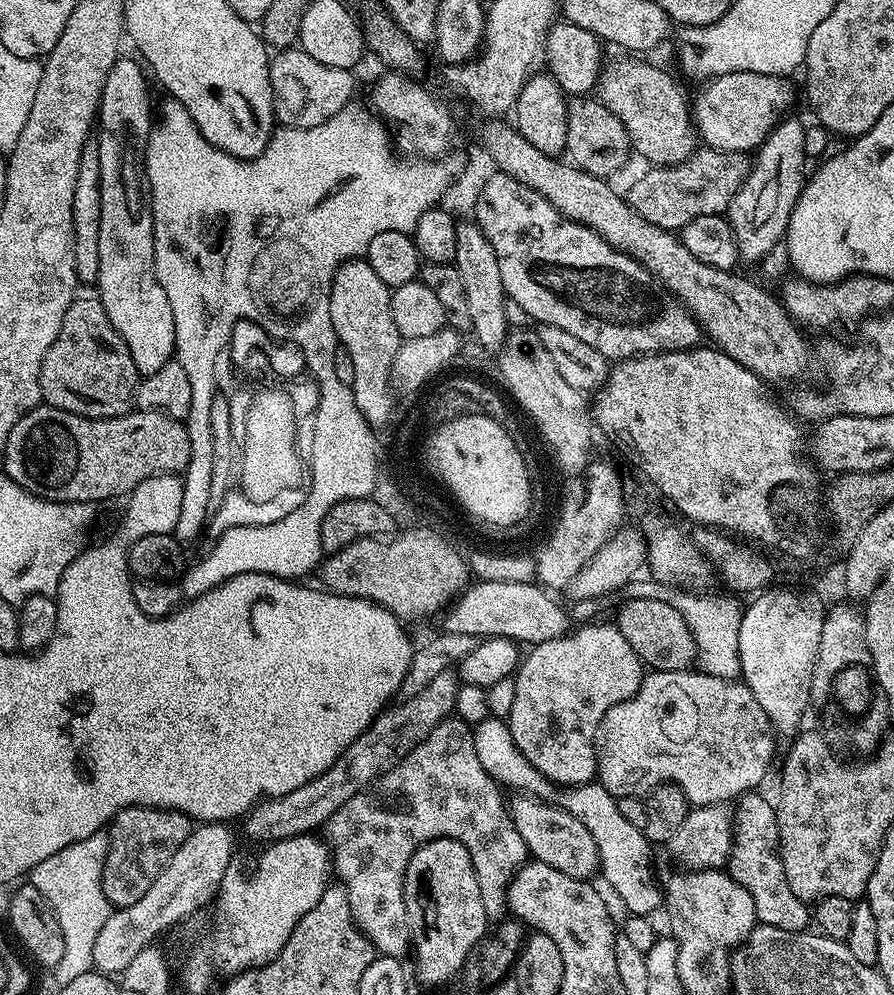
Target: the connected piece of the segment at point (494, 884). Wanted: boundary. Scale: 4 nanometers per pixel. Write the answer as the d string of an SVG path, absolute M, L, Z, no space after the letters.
M459 718L442 721L422 743L412 749L384 775L373 780L350 802L336 811L326 825L326 843L332 854L335 879L344 887L350 898L356 927L375 946L381 956L404 958L412 946L412 927L408 925L408 911L404 901L404 879L410 858L426 842L438 838L450 838L462 842L472 855L472 864L482 881L484 905L490 918L505 915L508 906L508 883L512 881L520 865L529 859L526 842L512 821L512 813L506 803L501 785L478 762L478 750L474 750L473 729Z

